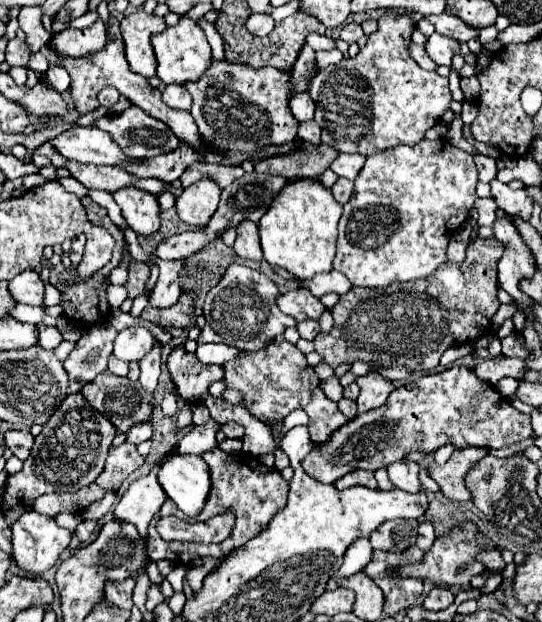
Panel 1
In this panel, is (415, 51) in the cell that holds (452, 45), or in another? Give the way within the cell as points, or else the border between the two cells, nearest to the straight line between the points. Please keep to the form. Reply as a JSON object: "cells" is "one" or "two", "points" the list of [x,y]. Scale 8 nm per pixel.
{"cells":"two","points":[[424,46],[426,52],[428,53],[428,56],[437,65]]}

